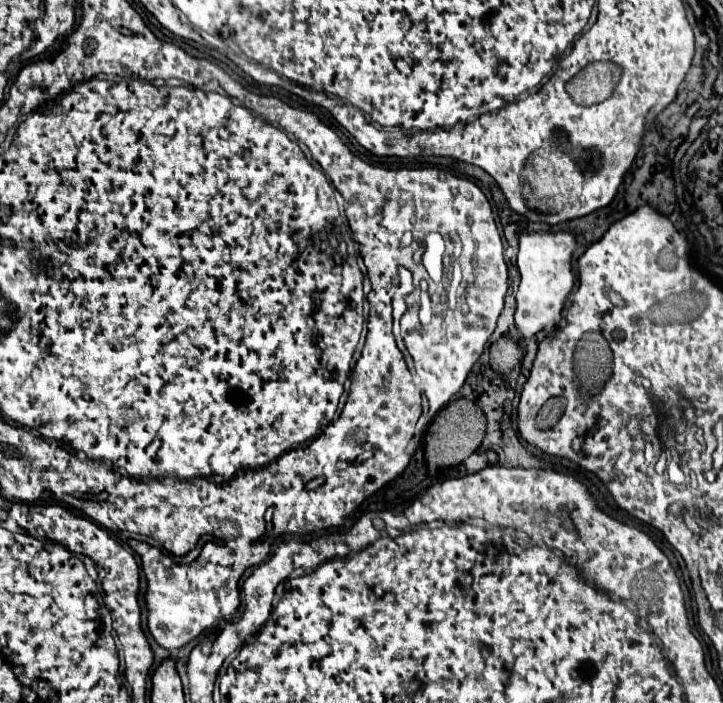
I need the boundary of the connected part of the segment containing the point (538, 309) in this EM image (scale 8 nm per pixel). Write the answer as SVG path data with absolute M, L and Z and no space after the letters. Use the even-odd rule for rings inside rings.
M523 232L519 236L517 268L521 272L521 284L517 292L515 324L519 336L529 340L541 330L553 330L561 320L561 308L575 284L571 256L575 250L575 238L571 232Z

